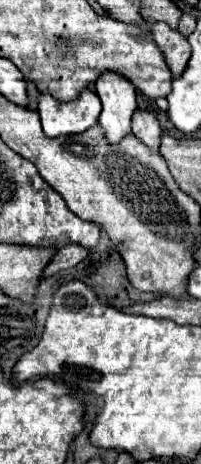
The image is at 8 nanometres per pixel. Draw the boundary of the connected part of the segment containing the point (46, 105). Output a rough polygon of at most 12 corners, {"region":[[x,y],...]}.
{"region":[[84,90],[78,102],[40,94],[38,114],[48,138],[98,124],[100,98]]}

